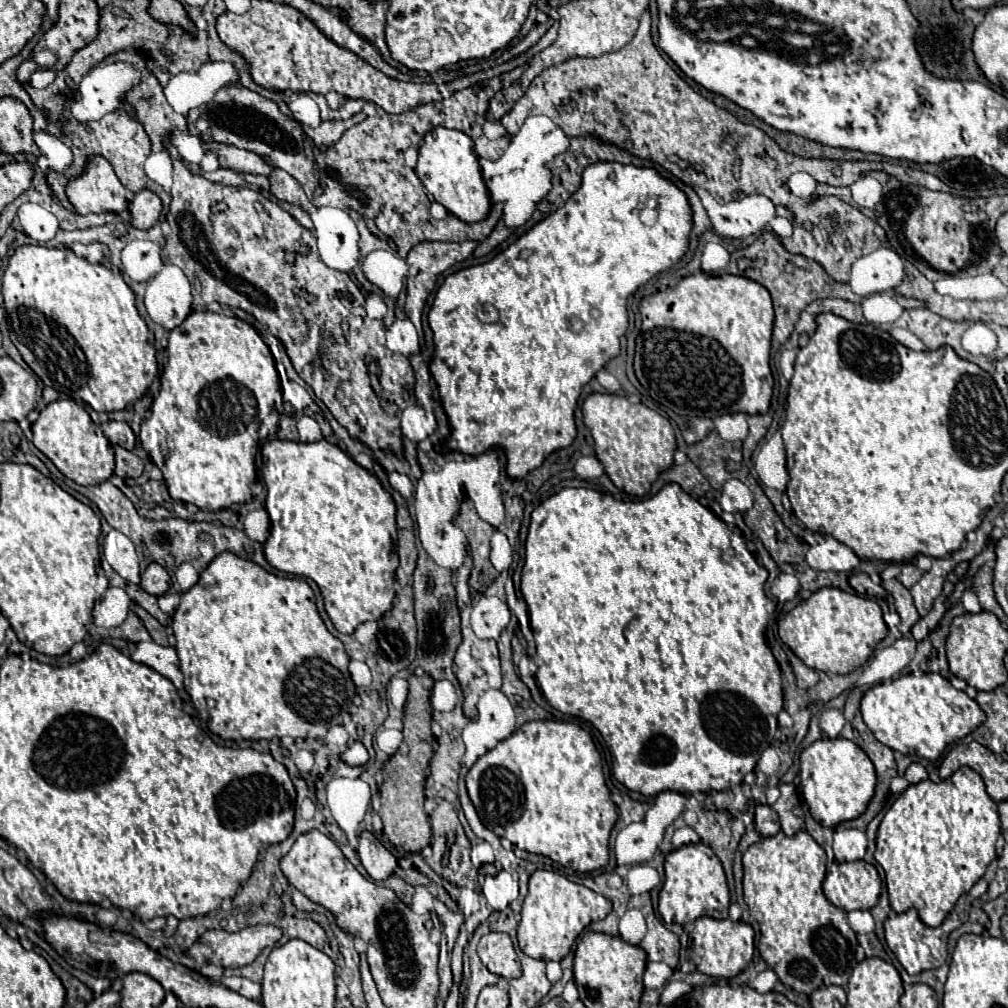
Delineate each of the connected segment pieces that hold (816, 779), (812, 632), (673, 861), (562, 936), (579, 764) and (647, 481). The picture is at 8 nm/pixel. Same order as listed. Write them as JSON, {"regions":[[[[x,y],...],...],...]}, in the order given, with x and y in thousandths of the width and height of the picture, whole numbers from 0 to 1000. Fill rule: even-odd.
{"regions":[[[[813,733],[795,747],[795,787],[809,814],[828,820],[858,807],[868,785],[868,761],[858,745],[842,733]]],[[[828,582],[809,586],[773,616],[775,636],[805,664],[816,668],[844,668],[854,662],[880,630],[874,602],[866,594],[838,588]]],[[[699,836],[680,838],[670,842],[660,852],[660,876],[654,886],[654,906],[662,918],[674,916],[680,918],[697,908],[707,912],[719,912],[723,902],[723,880],[715,854],[707,842]]],[[[533,862],[525,870],[525,886],[519,896],[517,916],[513,924],[515,939],[521,947],[537,953],[557,953],[564,943],[574,926],[588,914],[600,912],[606,904],[604,892],[598,888],[572,878],[549,864]]],[[[527,715],[517,719],[507,731],[475,751],[461,775],[477,816],[511,840],[541,848],[574,866],[584,866],[604,856],[604,828],[612,814],[612,801],[600,779],[594,745],[586,729],[572,717]]],[[[586,390],[578,400],[578,418],[590,438],[590,451],[600,463],[604,475],[620,489],[638,493],[656,467],[668,461],[670,428],[666,420],[638,400],[626,400],[622,394],[604,390]]]]}

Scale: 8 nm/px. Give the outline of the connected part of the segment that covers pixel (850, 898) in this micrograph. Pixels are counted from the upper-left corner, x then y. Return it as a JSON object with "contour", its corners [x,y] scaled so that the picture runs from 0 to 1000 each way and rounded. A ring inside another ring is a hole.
{"contour":[[[858,854],[830,856],[816,874],[818,890],[836,904],[866,902],[874,886],[870,862]]]}

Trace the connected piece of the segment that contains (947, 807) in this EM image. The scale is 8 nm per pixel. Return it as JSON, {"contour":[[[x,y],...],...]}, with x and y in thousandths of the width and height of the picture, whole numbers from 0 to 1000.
{"contour":[[[953,761],[941,773],[932,777],[920,773],[910,779],[902,779],[878,807],[870,824],[868,852],[878,862],[886,904],[898,906],[908,900],[918,918],[932,920],[949,892],[977,868],[981,856],[989,850],[987,836],[991,828],[993,814],[989,809],[989,797],[979,789],[973,769],[963,761]]]}

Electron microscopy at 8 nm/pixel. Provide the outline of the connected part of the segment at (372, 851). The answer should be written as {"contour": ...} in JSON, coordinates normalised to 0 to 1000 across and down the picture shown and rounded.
{"contour":[[[368,824],[356,826],[354,848],[362,864],[372,872],[380,874],[394,862],[394,852],[378,838],[378,834]]]}

